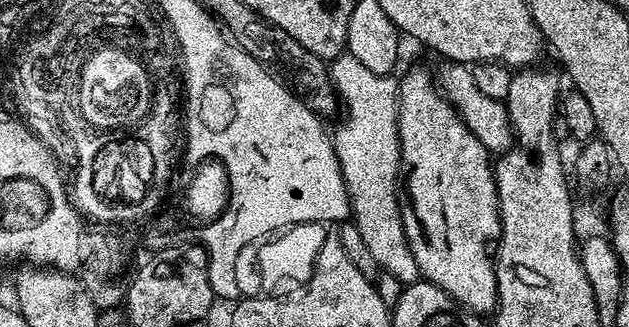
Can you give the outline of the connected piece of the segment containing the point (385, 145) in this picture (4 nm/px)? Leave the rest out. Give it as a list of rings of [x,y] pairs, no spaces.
[[[346,52],[330,63],[331,79],[339,101],[347,106],[347,115],[343,123],[333,130],[333,141],[337,160],[341,164],[343,179],[347,185],[347,197],[353,203],[353,221],[361,231],[365,245],[373,260],[377,260],[380,271],[389,276],[397,276],[404,284],[420,281],[421,275],[417,268],[417,260],[413,260],[411,249],[407,243],[407,226],[403,222],[403,214],[399,211],[401,202],[401,163],[399,161],[399,84],[392,75],[369,72],[361,60]]]

